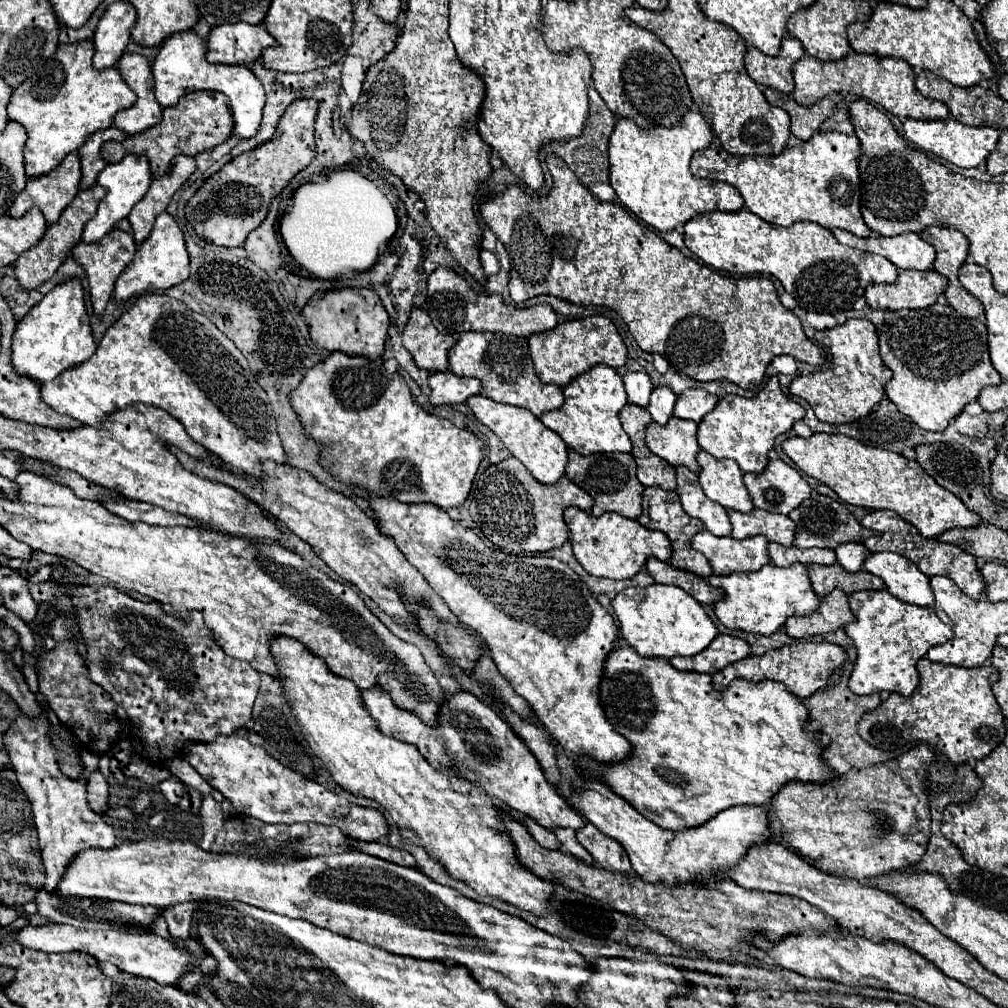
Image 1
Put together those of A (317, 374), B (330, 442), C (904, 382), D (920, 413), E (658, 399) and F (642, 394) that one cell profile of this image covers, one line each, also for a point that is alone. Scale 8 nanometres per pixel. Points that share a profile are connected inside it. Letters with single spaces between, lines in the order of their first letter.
A B
C D
E
F

